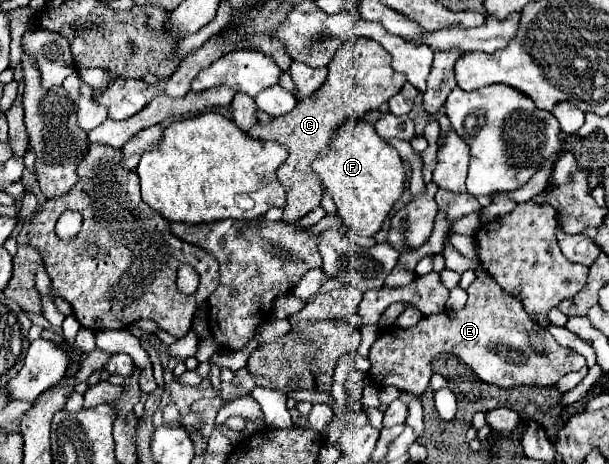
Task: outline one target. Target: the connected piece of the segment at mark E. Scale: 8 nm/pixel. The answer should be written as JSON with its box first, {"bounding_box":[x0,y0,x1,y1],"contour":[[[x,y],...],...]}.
{"bounding_box":[369,277,585,395],"contour":[[[491,277],[475,279],[467,289],[468,300],[461,311],[441,311],[435,315],[425,315],[421,321],[409,329],[399,329],[391,327],[379,333],[375,343],[369,349],[369,377],[375,385],[379,387],[397,387],[399,391],[407,391],[413,395],[423,395],[425,387],[429,385],[429,377],[433,375],[431,371],[431,361],[441,355],[441,353],[455,353],[463,363],[467,363],[475,375],[491,385],[497,387],[521,387],[521,385],[531,385],[531,387],[549,387],[555,385],[563,375],[571,371],[579,371],[585,365],[585,357],[575,353],[573,349],[561,347],[553,335],[545,329],[535,325],[523,311],[521,303],[513,297],[507,297]]]}

